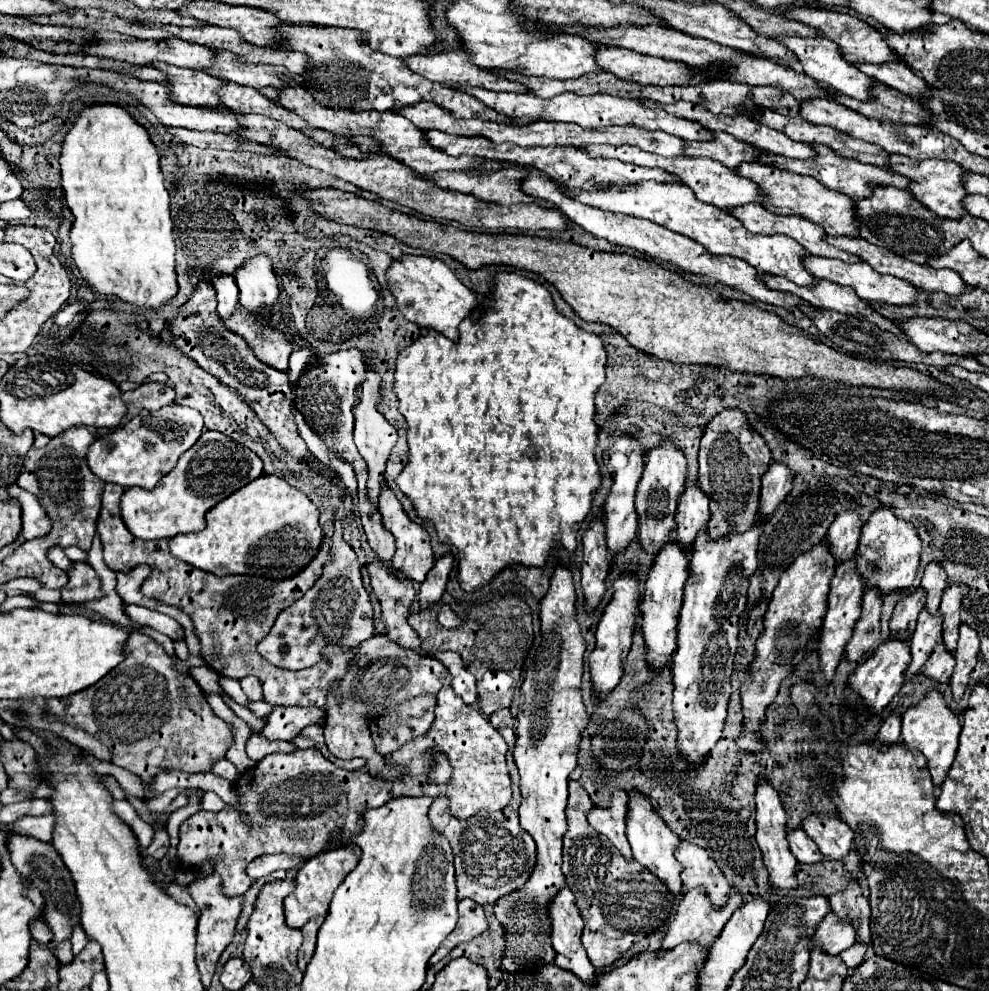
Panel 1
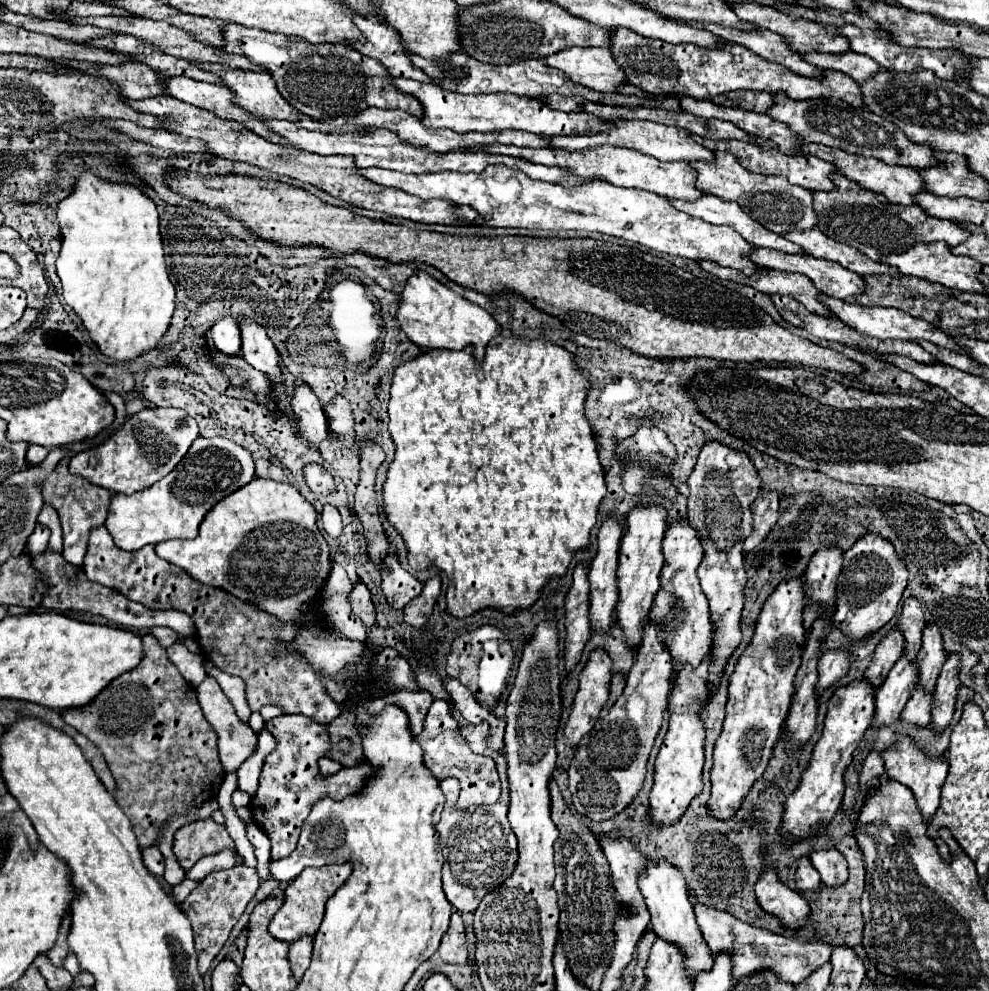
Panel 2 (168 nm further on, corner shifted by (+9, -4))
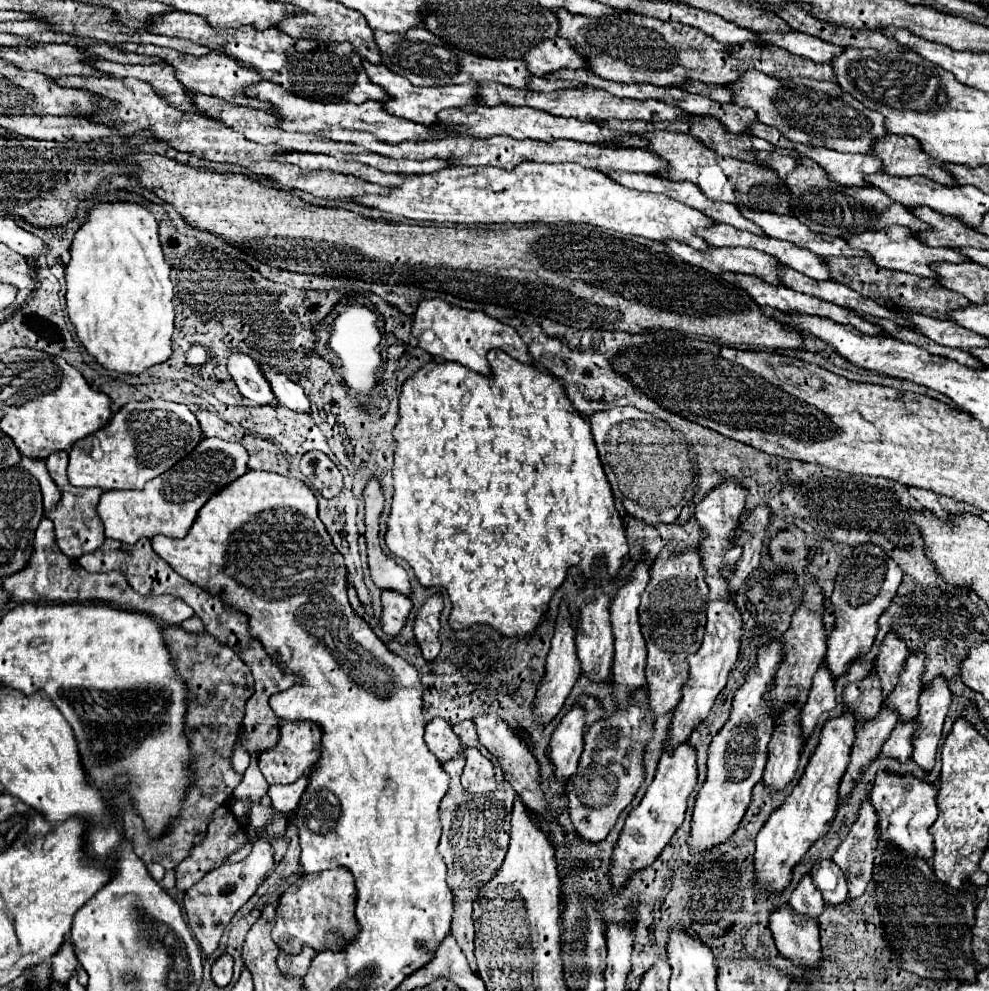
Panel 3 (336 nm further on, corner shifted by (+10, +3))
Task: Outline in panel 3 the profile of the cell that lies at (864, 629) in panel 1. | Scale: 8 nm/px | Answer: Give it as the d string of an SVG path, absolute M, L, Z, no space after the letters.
M823 663L817 675L813 677L813 687L809 691L809 699L803 705L801 711L801 729L803 729L803 739L807 739L817 725L817 719L823 711L829 711L835 707L835 687L833 687L833 673L827 669Z

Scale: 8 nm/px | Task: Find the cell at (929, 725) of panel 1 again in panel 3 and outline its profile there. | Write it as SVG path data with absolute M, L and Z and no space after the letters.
M877 771L871 803L879 815L879 835L885 841L891 841L897 849L903 849L907 855L929 859L933 855L933 837L929 835L929 827L937 819L937 785L917 779L913 773L893 773L893 771Z

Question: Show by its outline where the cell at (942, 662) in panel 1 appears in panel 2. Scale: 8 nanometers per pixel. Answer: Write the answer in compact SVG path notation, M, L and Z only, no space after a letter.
M918 686L910 696L900 720L916 724L918 728L926 728L930 724L930 706L932 706L932 694L922 692L922 688Z

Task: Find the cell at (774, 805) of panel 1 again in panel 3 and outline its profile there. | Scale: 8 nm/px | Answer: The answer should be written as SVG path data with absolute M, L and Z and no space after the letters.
M787 903L771 913L769 927L781 955L805 967L815 967L821 961L819 925L813 917L803 917Z

